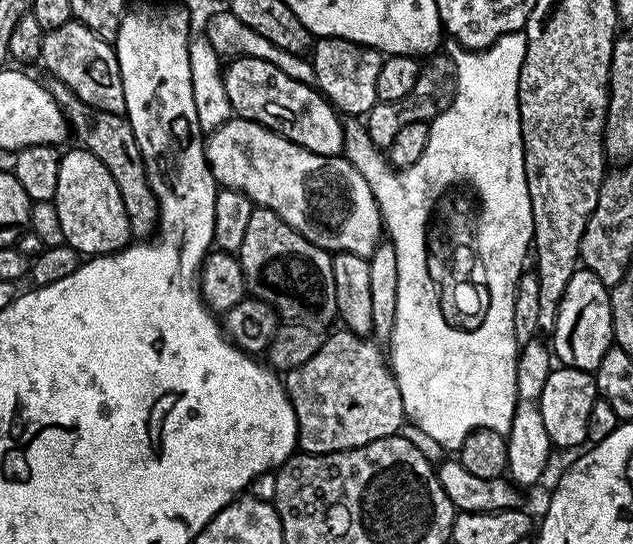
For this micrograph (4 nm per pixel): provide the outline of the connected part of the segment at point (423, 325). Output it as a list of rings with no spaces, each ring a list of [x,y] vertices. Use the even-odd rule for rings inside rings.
[[[523,31],[506,33],[502,37],[498,37],[498,41],[494,41],[491,45],[489,45],[489,47],[482,49],[481,51],[470,51],[467,47],[463,47],[461,43],[455,41],[449,42],[449,44],[449,47],[446,47],[446,53],[454,61],[454,65],[456,66],[456,92],[452,98],[452,104],[448,106],[448,108],[446,108],[445,111],[443,111],[440,115],[436,116],[435,119],[431,120],[430,126],[428,128],[426,149],[422,149],[422,157],[418,157],[418,161],[414,161],[414,165],[410,165],[409,167],[403,169],[390,169],[389,164],[384,161],[381,161],[381,163],[376,163],[373,165],[372,171],[370,170],[368,184],[370,185],[370,189],[376,198],[376,204],[380,210],[380,218],[384,220],[384,231],[386,232],[387,238],[394,245],[394,253],[398,253],[398,309],[394,309],[394,329],[392,330],[392,338],[390,340],[390,346],[392,346],[392,355],[390,351],[390,368],[392,374],[396,376],[396,384],[402,393],[404,414],[410,420],[410,423],[413,423],[413,425],[416,426],[426,438],[433,439],[433,441],[436,442],[438,446],[445,447],[445,449],[448,450],[448,453],[452,453],[455,452],[462,444],[464,444],[466,437],[474,429],[485,427],[486,429],[494,429],[494,433],[502,433],[503,435],[507,436],[510,425],[514,421],[514,413],[516,412],[516,404],[518,402],[516,398],[516,357],[518,354],[518,344],[516,338],[514,337],[514,293],[516,292],[516,282],[520,279],[521,275],[525,274],[526,271],[526,267],[524,267],[524,258],[526,258],[527,255],[529,258],[530,255],[532,234],[534,233],[534,213],[532,212],[532,206],[530,205],[530,197],[527,194],[528,186],[526,185],[526,165],[524,164],[524,142],[522,141],[522,129],[520,128],[520,110],[518,109],[518,77],[520,76],[520,70],[522,69],[522,61],[526,61],[526,37],[524,36]],[[444,239],[457,239],[456,251],[452,251],[451,245],[444,243]],[[448,266],[457,267],[458,270],[464,271],[463,278],[465,280],[471,281],[477,285],[482,284],[483,290],[486,292],[482,299],[482,310],[478,318],[475,320],[475,322],[473,322],[477,323],[474,325],[471,324],[471,326],[464,325],[464,335],[448,335],[448,329],[450,329],[450,331],[454,329],[454,333],[456,333],[457,324],[455,322],[451,323],[450,325],[446,325],[446,327],[440,327],[440,315],[445,315],[446,321],[454,321],[451,308],[449,307],[444,311],[432,311],[432,293],[426,293],[426,289],[432,289],[432,287],[424,287],[424,279],[446,279],[448,271],[444,269],[444,267]]]

